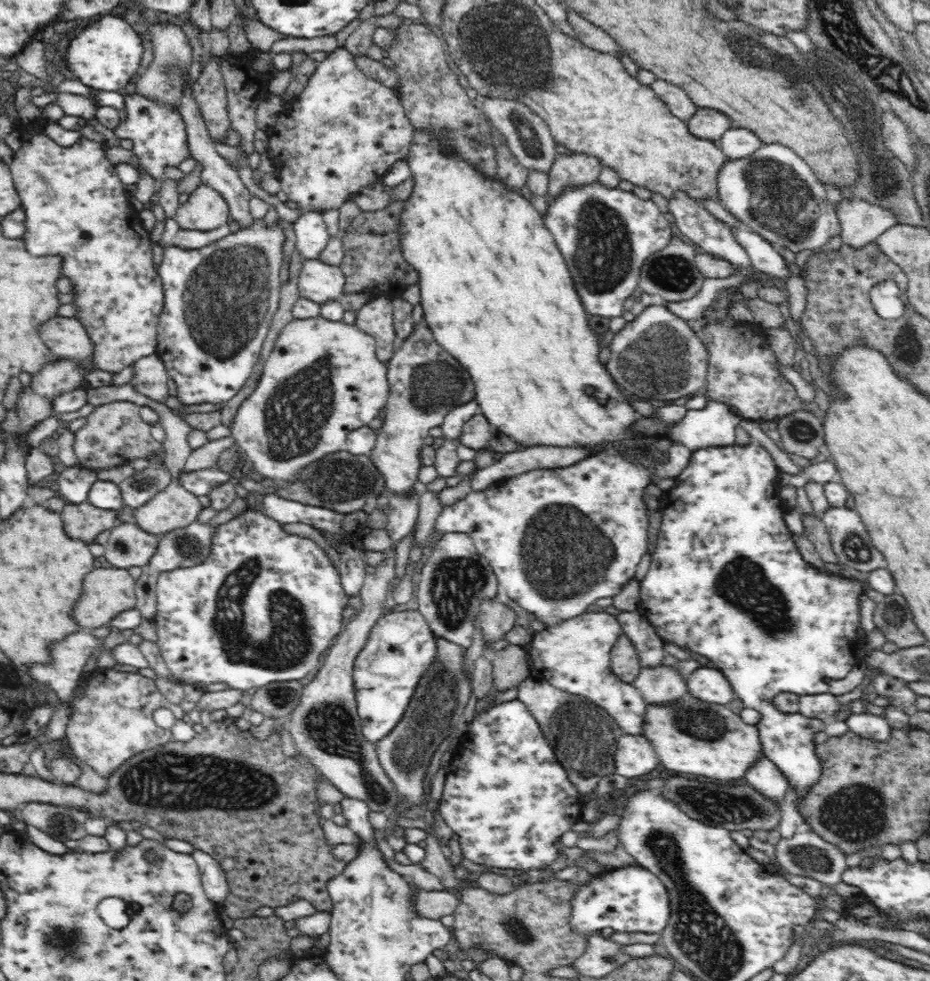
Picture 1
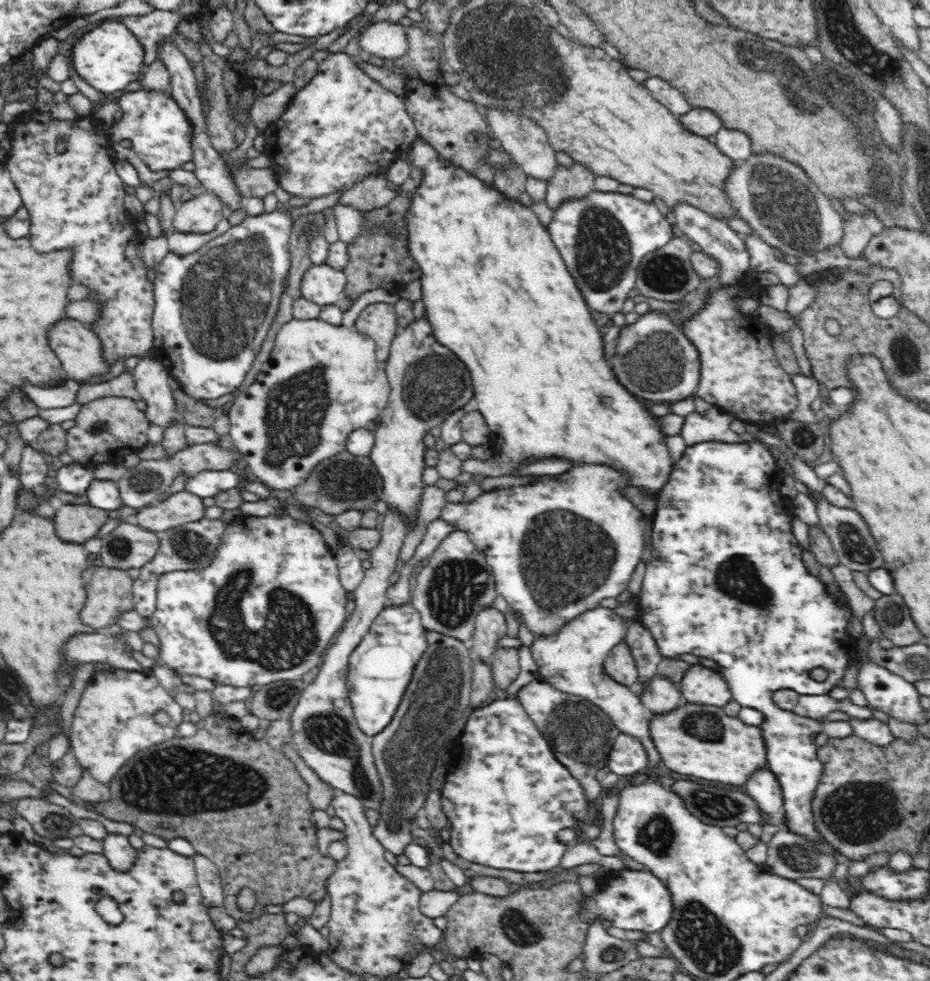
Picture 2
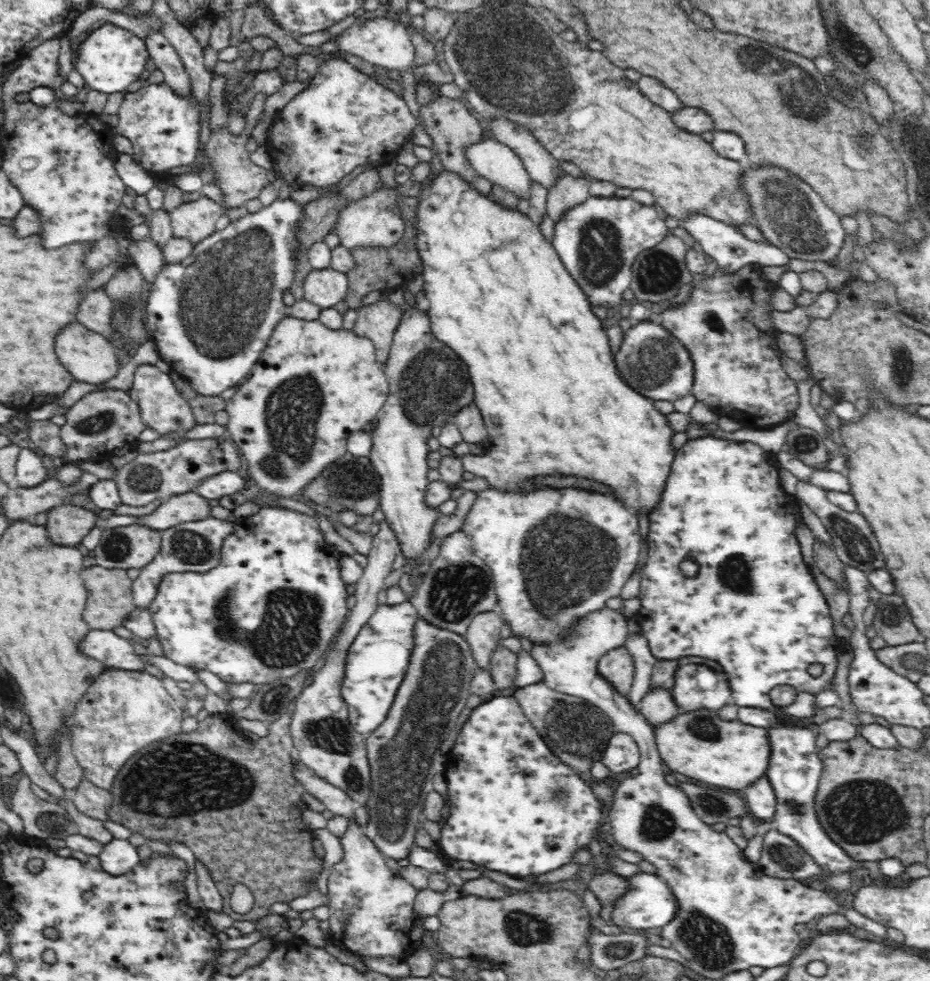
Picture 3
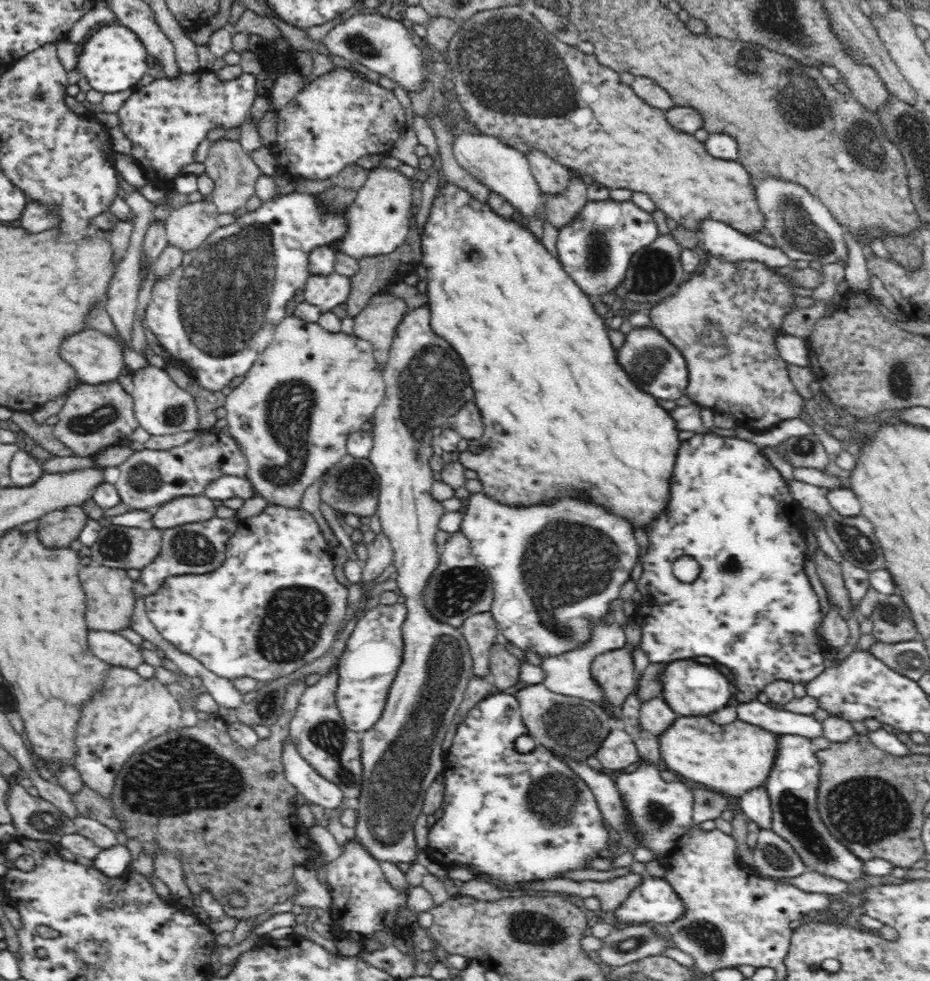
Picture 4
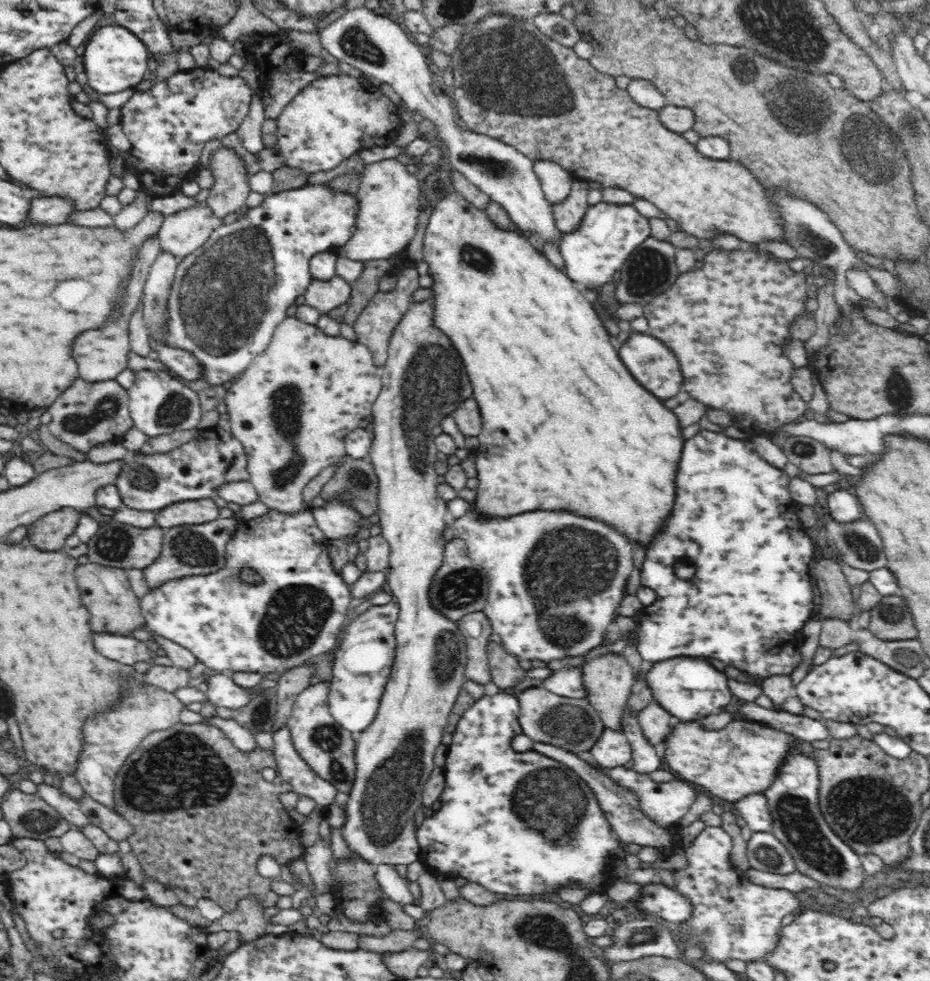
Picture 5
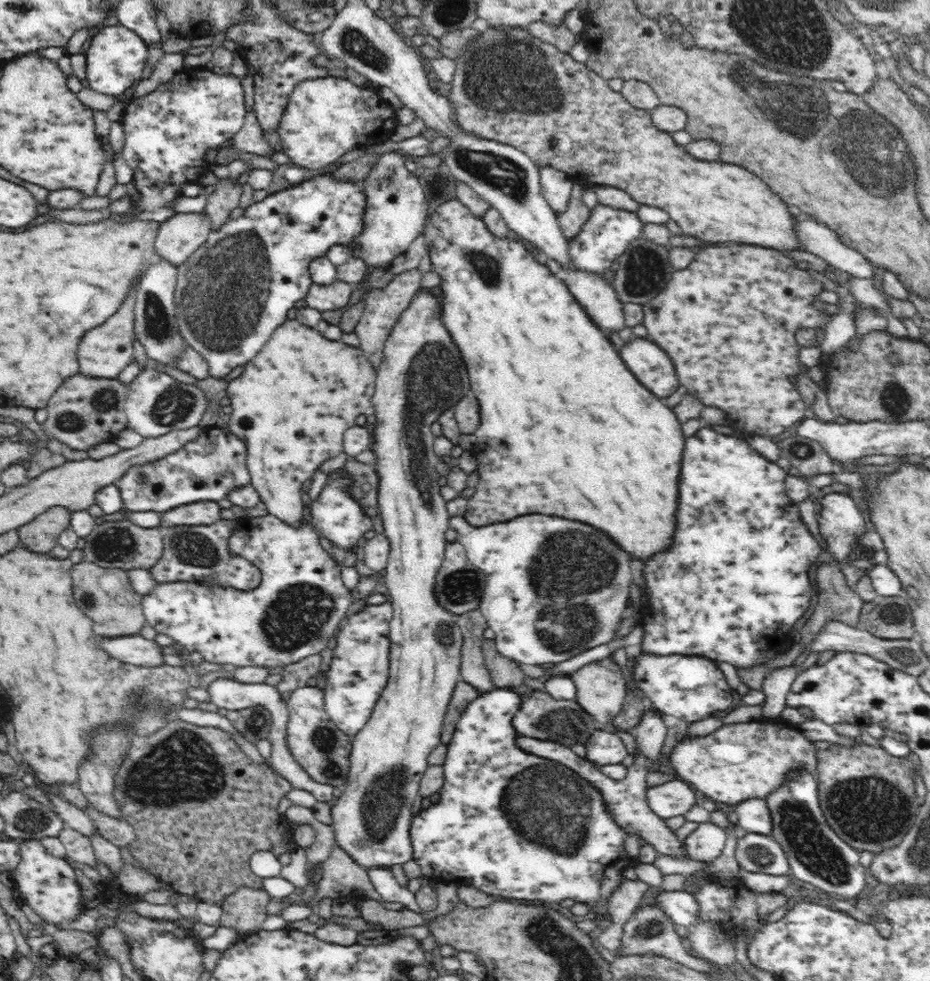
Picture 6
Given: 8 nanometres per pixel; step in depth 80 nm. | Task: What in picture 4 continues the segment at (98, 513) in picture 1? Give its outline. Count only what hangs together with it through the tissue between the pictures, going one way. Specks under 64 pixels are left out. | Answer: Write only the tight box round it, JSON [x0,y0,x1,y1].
[34,506,88,548]

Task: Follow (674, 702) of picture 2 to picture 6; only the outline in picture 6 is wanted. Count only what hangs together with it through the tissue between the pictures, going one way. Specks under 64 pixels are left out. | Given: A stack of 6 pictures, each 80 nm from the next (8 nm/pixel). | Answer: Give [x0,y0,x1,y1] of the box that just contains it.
[633,709,668,762]

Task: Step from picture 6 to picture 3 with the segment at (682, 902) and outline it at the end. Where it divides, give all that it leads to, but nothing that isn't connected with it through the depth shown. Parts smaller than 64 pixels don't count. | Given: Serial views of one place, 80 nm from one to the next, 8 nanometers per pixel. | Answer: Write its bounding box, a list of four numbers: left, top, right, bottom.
[611,871,677,935]

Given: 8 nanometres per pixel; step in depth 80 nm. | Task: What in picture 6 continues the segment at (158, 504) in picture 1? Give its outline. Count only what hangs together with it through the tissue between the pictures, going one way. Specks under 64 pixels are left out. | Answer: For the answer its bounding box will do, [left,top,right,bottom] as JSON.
[161,501,221,527]

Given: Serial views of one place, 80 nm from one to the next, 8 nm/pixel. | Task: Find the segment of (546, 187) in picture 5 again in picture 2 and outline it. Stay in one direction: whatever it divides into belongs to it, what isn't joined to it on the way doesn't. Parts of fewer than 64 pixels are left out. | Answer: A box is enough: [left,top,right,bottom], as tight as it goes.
[484,108,559,182]

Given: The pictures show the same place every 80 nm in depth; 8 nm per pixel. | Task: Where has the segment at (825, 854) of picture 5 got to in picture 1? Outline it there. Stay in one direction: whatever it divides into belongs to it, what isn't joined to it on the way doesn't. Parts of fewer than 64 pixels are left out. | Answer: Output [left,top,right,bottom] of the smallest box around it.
[638,444,865,806]

